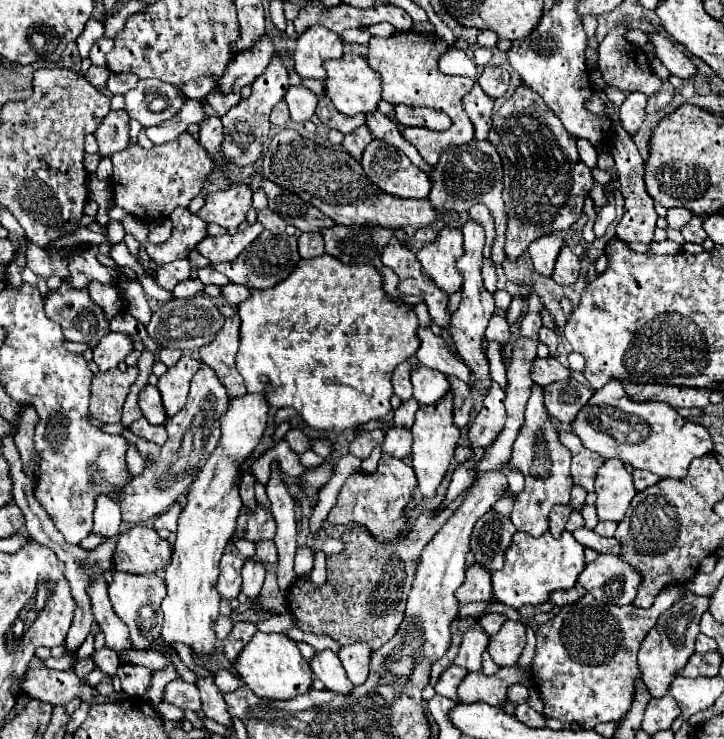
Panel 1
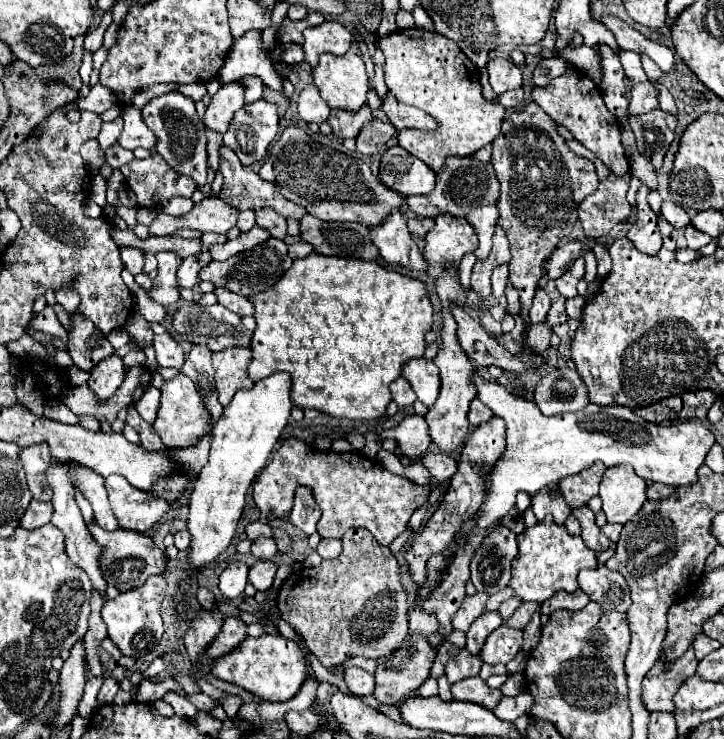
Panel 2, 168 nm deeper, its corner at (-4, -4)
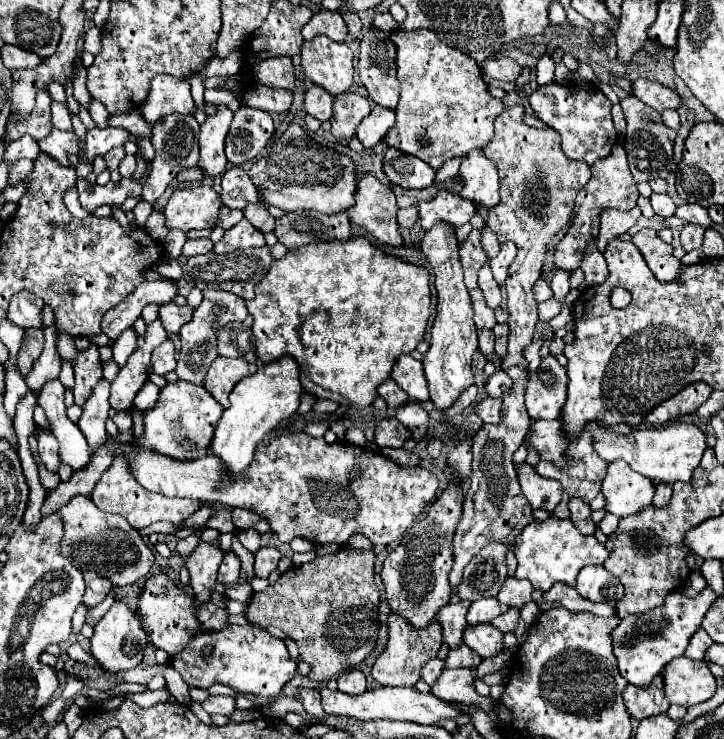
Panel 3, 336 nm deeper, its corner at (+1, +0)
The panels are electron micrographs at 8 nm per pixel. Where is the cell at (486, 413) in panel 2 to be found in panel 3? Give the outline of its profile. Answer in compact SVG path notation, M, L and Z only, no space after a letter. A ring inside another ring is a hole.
M486 397L484 401L478 403L476 411L484 423L496 423L498 425L498 421L502 419L502 401Z

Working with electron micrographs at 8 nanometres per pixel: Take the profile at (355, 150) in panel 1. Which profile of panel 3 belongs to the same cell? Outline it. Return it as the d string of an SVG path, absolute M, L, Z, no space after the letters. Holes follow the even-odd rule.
M374 107L372 113L368 117L362 119L362 123L358 125L356 137L360 139L360 143L366 149L372 149L376 143L382 141L382 137L388 133L388 129L394 125L394 111L392 109L382 109L382 107Z

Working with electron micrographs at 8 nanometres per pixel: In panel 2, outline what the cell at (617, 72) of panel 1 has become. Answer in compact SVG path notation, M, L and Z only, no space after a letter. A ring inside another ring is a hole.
M659 81L655 83L655 89L659 89L659 109L665 111L665 113L673 113L673 115L677 115L677 107L675 107L675 101L673 101L669 89L667 89L665 85L661 85Z

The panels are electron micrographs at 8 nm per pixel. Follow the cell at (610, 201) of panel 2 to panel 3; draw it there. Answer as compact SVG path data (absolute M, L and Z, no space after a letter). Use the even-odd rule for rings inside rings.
M614 145L610 157L606 157L602 161L596 161L590 169L592 169L592 179L582 189L582 193L578 193L578 197L576 197L572 225L570 225L568 233L564 235L564 239L556 245L556 251L554 251L554 263L558 267L562 267L562 269L568 269L568 271L574 271L574 269L580 267L582 257L586 253L588 241L598 235L598 229L600 229L600 213L604 213L606 209L630 211L636 205L636 199L638 199L636 181L632 179L632 173L628 169L626 151L624 151L622 145Z

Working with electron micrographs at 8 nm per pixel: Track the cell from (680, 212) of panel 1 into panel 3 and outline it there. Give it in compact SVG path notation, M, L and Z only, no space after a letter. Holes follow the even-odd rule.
M652 193L650 203L652 203L652 209L654 209L656 215L660 215L660 217L670 217L670 215L674 215L676 205L672 203L672 199L670 199L666 193L664 193L664 195Z

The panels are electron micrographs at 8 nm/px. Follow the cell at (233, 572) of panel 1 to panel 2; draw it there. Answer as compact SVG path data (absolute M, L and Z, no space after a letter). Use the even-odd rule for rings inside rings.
M231 563L219 577L219 589L225 599L237 599L243 595L243 589L247 585L247 571L249 567L245 563Z

